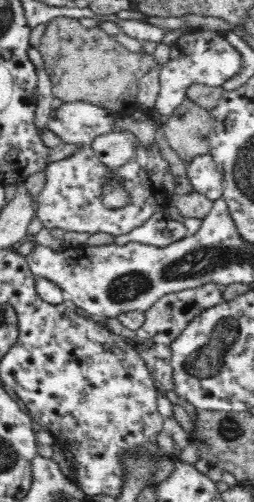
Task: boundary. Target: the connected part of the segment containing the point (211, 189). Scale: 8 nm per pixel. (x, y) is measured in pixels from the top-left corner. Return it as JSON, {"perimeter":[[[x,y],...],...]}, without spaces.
{"perimeter":[[[210,153],[194,157],[186,164],[186,169],[193,191],[201,193],[213,203],[222,198],[222,178]]]}

